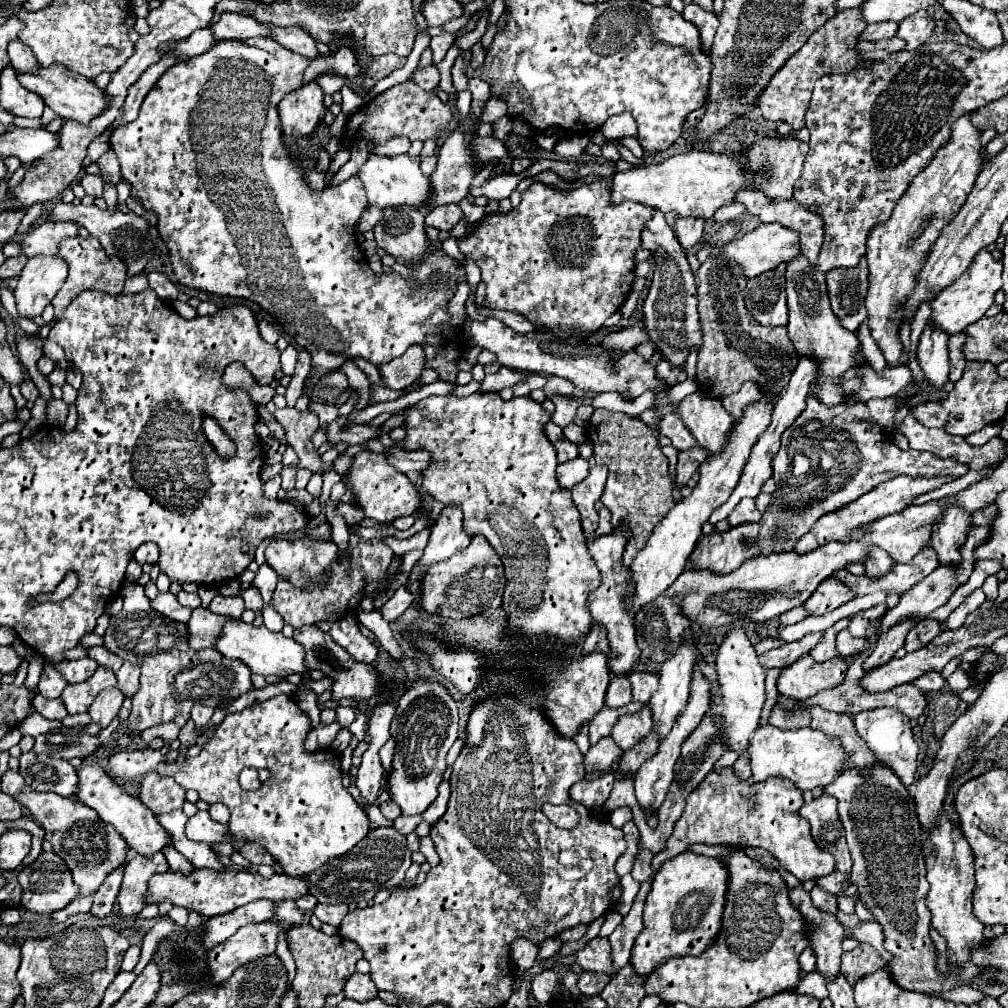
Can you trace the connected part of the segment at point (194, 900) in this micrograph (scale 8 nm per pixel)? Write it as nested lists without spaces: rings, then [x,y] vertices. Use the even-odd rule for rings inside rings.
[[[193,869],[189,875],[181,871],[167,871],[151,877],[147,887],[147,903],[163,903],[169,901],[173,905],[185,907],[187,911],[197,911],[203,919],[229,913],[241,905],[247,905],[257,899],[297,899],[307,893],[307,883],[301,877],[289,877],[275,873],[271,879],[263,879],[259,873],[245,873],[245,871],[215,871],[215,869]]]

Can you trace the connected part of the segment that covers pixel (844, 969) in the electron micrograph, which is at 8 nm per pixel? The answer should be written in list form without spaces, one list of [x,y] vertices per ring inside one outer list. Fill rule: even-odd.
[[[859,943],[857,949],[843,953],[841,957],[841,973],[847,977],[847,981],[851,981],[851,985],[855,985],[857,979],[871,975],[879,969],[881,969],[881,957],[867,943]]]

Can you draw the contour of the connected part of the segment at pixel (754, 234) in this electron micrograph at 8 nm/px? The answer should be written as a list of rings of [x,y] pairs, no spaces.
[[[761,223],[757,229],[745,233],[743,237],[731,241],[725,249],[723,255],[729,259],[735,259],[747,277],[757,277],[759,273],[771,271],[779,267],[781,263],[787,263],[801,255],[801,243],[799,243],[799,233],[793,233],[793,229],[785,229],[779,223]]]

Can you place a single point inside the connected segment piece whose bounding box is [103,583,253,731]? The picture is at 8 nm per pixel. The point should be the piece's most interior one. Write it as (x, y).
(174, 677)

